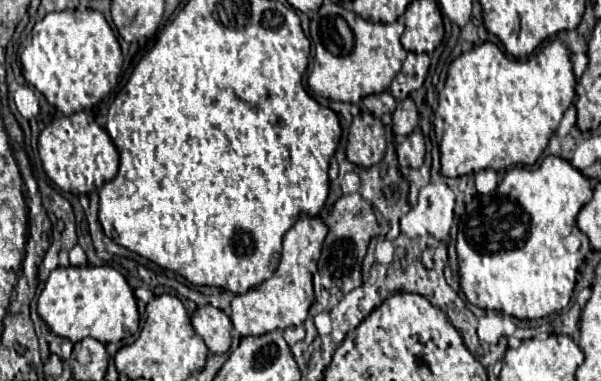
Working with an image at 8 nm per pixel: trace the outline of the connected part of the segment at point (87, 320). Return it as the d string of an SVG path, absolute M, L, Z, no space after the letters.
M66 266L52 270L38 298L38 314L54 334L74 344L86 336L104 344L120 342L138 332L140 324L134 292L124 274L112 266Z

